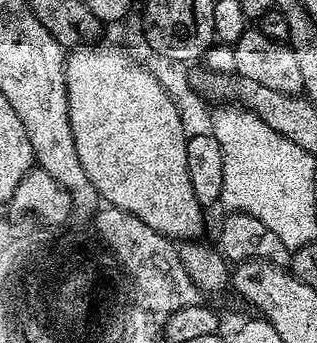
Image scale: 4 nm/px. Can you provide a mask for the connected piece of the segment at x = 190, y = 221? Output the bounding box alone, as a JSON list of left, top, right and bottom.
[65,44,205,240]

